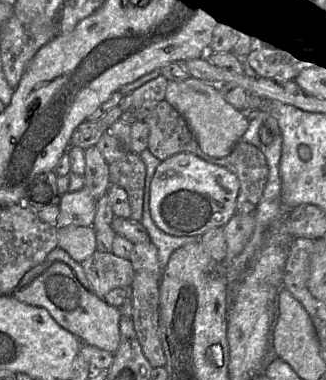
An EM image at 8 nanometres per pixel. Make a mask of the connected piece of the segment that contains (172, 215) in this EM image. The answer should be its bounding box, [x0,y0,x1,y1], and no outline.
[149,152,240,236]

